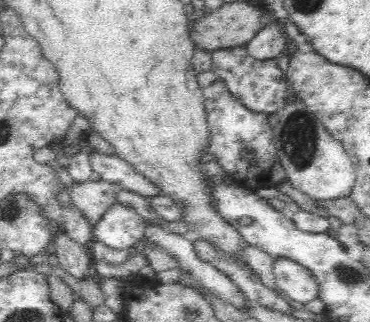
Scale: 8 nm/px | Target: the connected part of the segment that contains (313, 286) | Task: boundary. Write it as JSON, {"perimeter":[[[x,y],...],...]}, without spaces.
{"perimeter":[[[277,258],[272,268],[275,288],[290,303],[305,306],[319,297],[320,289],[314,275],[292,260]]]}

